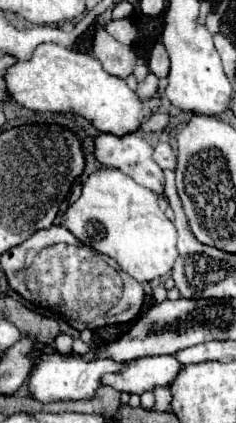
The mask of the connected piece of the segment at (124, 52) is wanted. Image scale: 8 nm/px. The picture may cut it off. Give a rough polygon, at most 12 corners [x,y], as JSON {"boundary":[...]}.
{"boundary":[[96,29],[94,57],[126,79],[136,61],[132,47]]}

